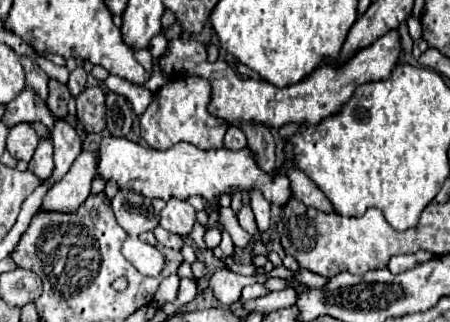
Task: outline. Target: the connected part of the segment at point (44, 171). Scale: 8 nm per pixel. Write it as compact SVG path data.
M48 135L46 139L40 141L40 145L38 145L38 149L36 149L36 153L34 153L34 157L32 157L30 165L28 165L28 169L30 169L32 173L36 173L42 181L48 179L48 177L52 175L52 171L54 171L52 151L54 151L54 147L52 147L52 139L50 139L50 135Z

